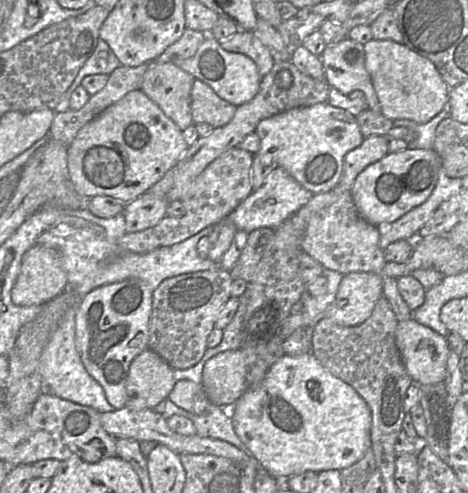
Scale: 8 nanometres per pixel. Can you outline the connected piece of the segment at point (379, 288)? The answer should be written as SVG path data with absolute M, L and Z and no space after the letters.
M352 272L344 275L335 300L324 311L324 318L340 326L357 326L372 314L383 295L383 275Z

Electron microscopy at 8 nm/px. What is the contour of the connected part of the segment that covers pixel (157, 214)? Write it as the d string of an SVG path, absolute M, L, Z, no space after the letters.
M145 192L135 200L125 204L126 233L134 233L155 226L166 216L168 200L165 196L156 196Z

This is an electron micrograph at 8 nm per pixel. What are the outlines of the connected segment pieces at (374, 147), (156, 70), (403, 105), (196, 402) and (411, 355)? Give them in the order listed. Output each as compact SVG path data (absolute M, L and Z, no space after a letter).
M372 135L364 138L360 146L345 155L342 177L337 187L352 192L357 176L366 167L383 158L388 153L388 146L389 139L386 135Z
M152 61L140 90L155 102L182 131L193 123L191 89L195 77L173 62Z
M371 39L363 46L365 68L371 77L384 116L392 121L409 119L424 124L447 107L450 87L428 58L404 43L391 40Z
M191 380L177 381L168 399L176 406L193 414L203 414L209 404L212 404L202 386Z
M409 319L398 322L395 340L404 366L414 383L417 385L432 385L444 382L450 352L446 337L414 319Z

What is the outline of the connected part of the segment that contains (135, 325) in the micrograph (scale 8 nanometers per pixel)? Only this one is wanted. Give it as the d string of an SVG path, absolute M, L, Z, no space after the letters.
M135 278L107 284L89 292L75 317L75 345L87 372L103 387L116 409L126 405L126 381L133 359L148 348L153 290Z

